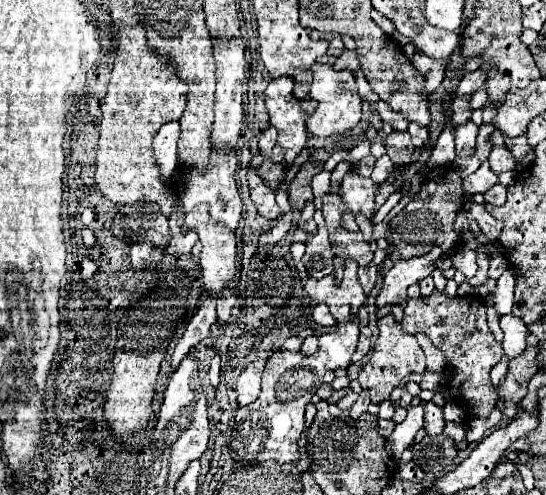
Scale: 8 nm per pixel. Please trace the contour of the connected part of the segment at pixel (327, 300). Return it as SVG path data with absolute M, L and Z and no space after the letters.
M348 259L344 277L338 286L332 274L320 280L308 276L306 281L301 281L302 287L316 304L324 303L329 307L339 326L348 321L350 311L356 303L360 305L366 303L366 295L362 293L362 287L356 279L356 271L358 271L358 263Z

